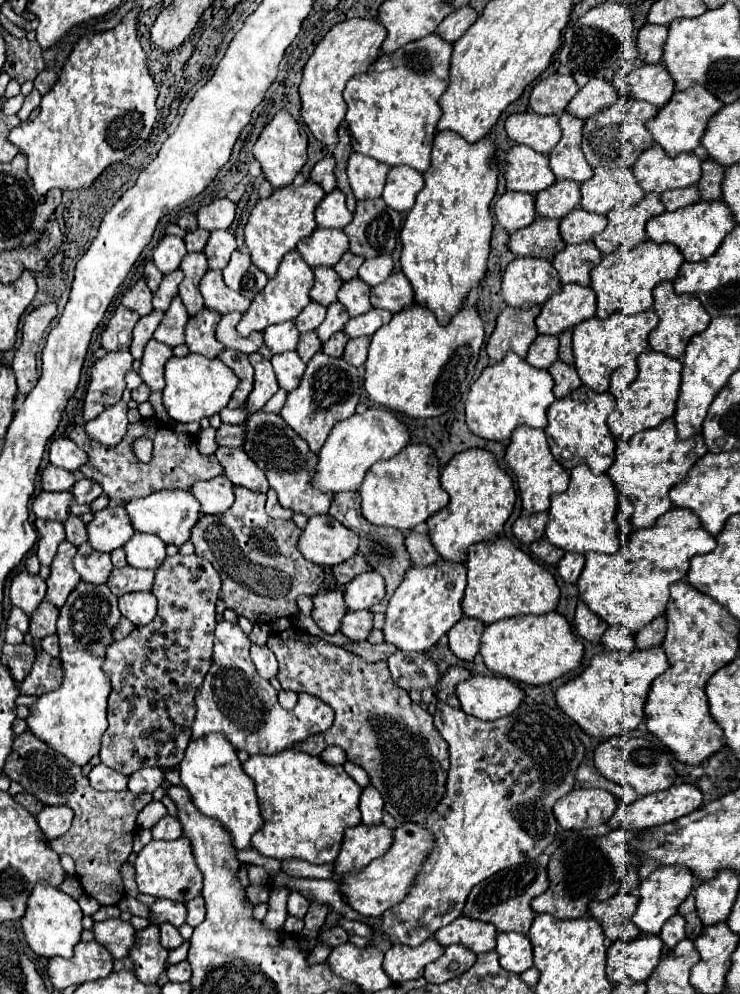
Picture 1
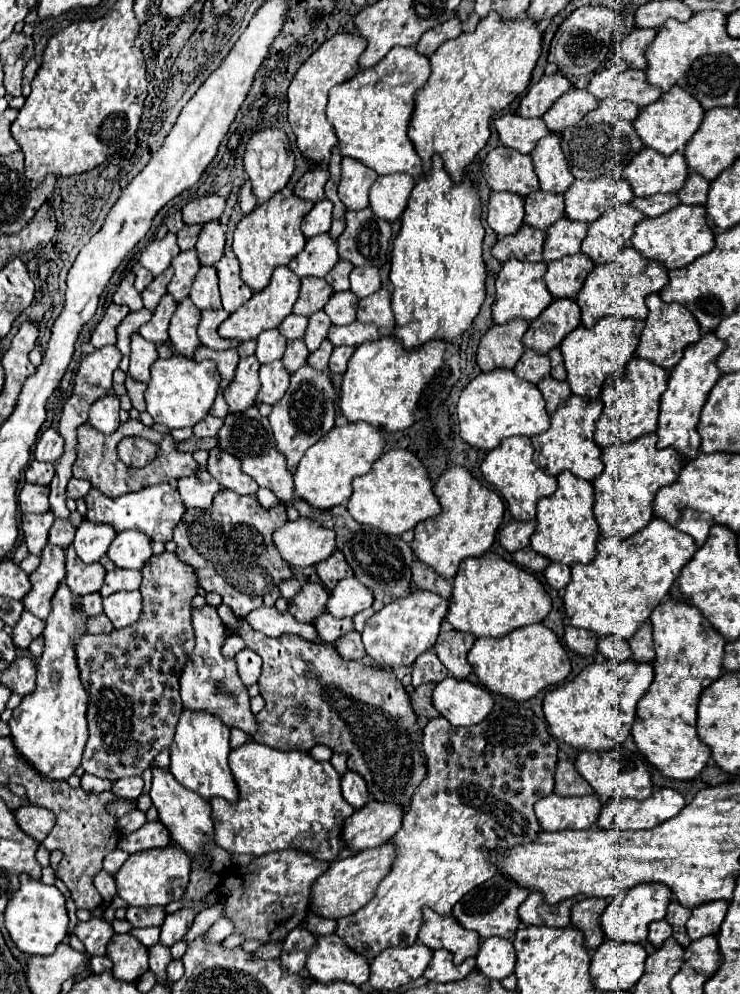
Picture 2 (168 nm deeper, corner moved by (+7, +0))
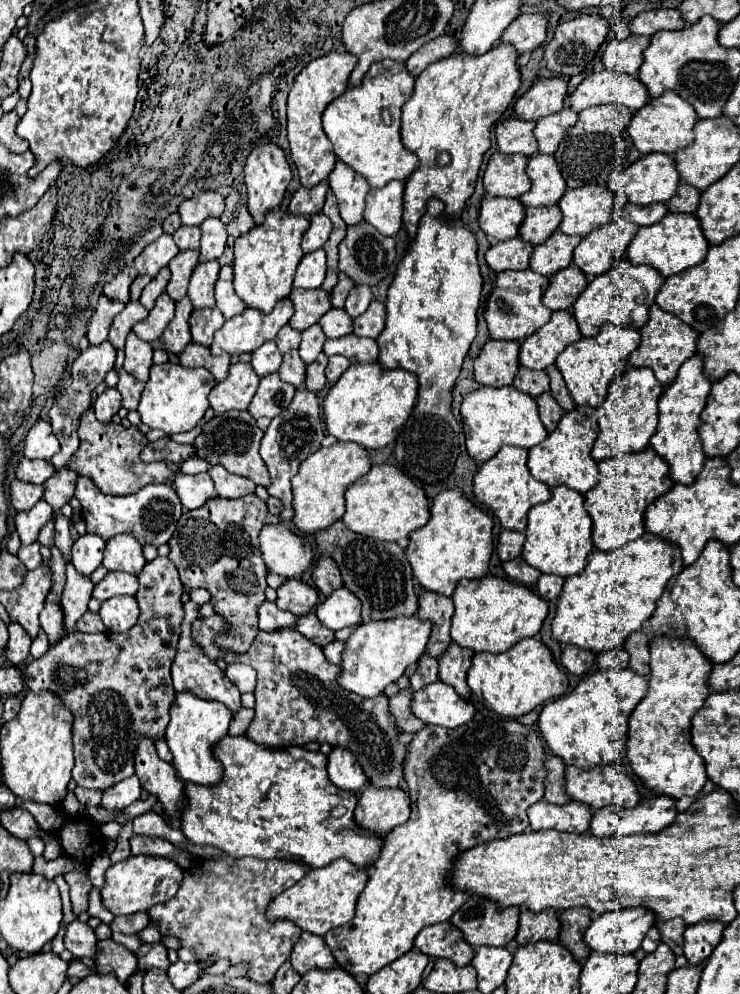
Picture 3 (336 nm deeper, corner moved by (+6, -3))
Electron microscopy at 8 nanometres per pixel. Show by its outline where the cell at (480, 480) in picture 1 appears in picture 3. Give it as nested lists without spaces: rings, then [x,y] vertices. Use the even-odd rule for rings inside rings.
[[[458,488],[440,492],[432,500],[430,514],[430,522],[410,534],[406,558],[422,588],[452,596],[462,578],[482,578],[488,574],[494,520],[482,506],[470,502]]]

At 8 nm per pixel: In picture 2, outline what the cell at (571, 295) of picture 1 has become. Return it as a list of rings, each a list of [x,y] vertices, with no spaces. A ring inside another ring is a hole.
[[[555,299],[523,335],[523,345],[535,353],[547,355],[553,347],[581,325],[579,305],[573,299]]]

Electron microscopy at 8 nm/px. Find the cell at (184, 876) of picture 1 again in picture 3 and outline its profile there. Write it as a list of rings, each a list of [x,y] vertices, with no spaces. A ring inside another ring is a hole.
[[[130,856],[106,870],[106,886],[100,892],[104,906],[114,914],[136,914],[140,910],[150,910],[156,904],[168,902],[178,892],[184,878],[184,870],[170,858],[160,856]]]

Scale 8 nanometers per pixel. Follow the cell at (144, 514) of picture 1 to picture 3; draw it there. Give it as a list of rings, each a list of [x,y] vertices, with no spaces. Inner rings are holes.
[[[78,478],[76,494],[82,504],[82,516],[90,534],[98,534],[110,540],[116,534],[128,532],[138,538],[140,544],[166,544],[174,534],[174,528],[182,516],[182,504],[176,490],[170,484],[148,484],[142,490],[128,496],[106,496],[102,494],[90,478]]]

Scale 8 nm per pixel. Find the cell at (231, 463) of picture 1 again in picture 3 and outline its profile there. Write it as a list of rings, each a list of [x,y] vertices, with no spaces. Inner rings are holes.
[[[222,464],[212,466],[210,476],[216,484],[216,494],[220,498],[242,498],[242,496],[254,494],[254,490],[256,490],[256,484],[250,482],[250,478],[242,478],[238,474],[232,474]]]

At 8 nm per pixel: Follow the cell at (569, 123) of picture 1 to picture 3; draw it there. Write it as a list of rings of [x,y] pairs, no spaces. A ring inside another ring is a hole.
[[[534,154],[526,166],[526,174],[532,180],[530,192],[526,192],[520,202],[526,206],[552,206],[556,204],[564,192],[566,182],[560,174],[558,164],[552,154]]]

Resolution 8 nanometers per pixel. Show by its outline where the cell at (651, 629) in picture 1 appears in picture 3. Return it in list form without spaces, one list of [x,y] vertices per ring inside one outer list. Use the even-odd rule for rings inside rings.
[[[638,630],[638,632],[630,634],[628,640],[626,640],[626,644],[624,644],[624,648],[626,648],[628,654],[630,654],[630,668],[632,668],[634,672],[642,674],[642,676],[648,676],[648,674],[650,674],[648,642],[650,642],[648,634],[642,632],[642,630]]]

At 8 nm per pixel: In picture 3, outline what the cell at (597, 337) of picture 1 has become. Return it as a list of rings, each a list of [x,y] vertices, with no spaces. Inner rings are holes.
[[[604,324],[596,336],[580,338],[578,342],[566,346],[558,354],[556,366],[562,372],[574,402],[586,406],[598,406],[606,398],[608,386],[614,380],[614,376],[626,368],[628,356],[638,348],[638,344],[640,344],[638,330],[624,328],[618,324]]]

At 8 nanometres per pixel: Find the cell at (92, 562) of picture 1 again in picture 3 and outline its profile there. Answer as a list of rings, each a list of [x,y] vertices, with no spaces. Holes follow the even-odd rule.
[[[68,564],[66,566],[66,586],[64,586],[62,600],[60,600],[68,632],[74,630],[74,624],[78,622],[78,618],[82,618],[84,612],[88,610],[92,590],[94,590],[92,580],[80,574],[72,564]]]

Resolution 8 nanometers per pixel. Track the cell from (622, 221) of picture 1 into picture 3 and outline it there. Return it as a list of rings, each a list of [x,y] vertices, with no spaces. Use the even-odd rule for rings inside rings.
[[[620,218],[594,228],[574,250],[574,264],[588,276],[604,274],[618,258],[626,256],[626,248],[636,232],[636,224]]]

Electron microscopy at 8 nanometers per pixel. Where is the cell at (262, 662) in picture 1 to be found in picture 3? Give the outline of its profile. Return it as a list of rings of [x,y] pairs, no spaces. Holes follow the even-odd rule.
[[[236,662],[228,666],[228,678],[238,686],[240,692],[254,692],[256,686],[256,670],[244,662]]]

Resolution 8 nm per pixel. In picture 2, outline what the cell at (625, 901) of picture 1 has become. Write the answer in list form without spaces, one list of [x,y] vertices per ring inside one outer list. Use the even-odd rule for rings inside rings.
[[[589,897],[583,901],[577,901],[571,909],[571,925],[579,931],[583,931],[585,947],[589,951],[595,951],[601,941],[605,941],[603,929],[599,927],[599,917],[603,915],[605,907],[609,903],[605,899]]]

